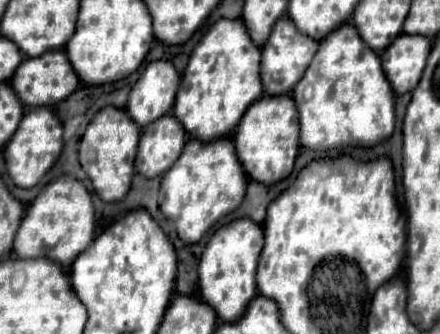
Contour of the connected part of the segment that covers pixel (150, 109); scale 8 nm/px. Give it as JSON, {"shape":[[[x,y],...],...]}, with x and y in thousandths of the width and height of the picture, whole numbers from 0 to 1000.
{"shape":[[[380,180],[343,186],[293,275],[289,341],[330,383],[393,329],[393,293],[407,263],[407,222]]]}

